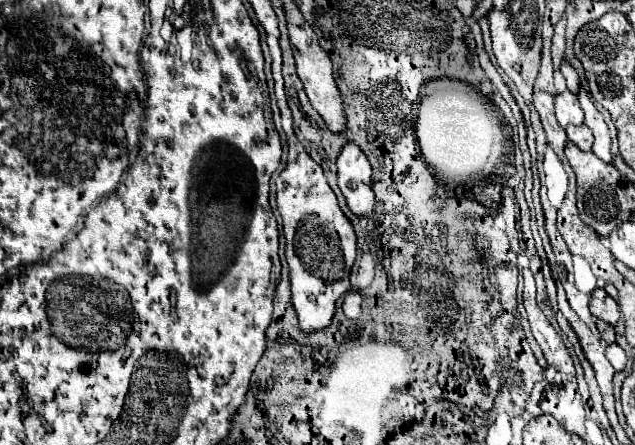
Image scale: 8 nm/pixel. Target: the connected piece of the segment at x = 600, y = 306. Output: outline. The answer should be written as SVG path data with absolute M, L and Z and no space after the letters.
M595 289L595 291L591 293L589 309L591 309L591 313L593 313L597 319L601 319L601 321L605 321L605 323L609 323L609 325L615 325L615 323L619 321L619 305L615 303L615 299L611 299L611 297L607 295L605 289Z

